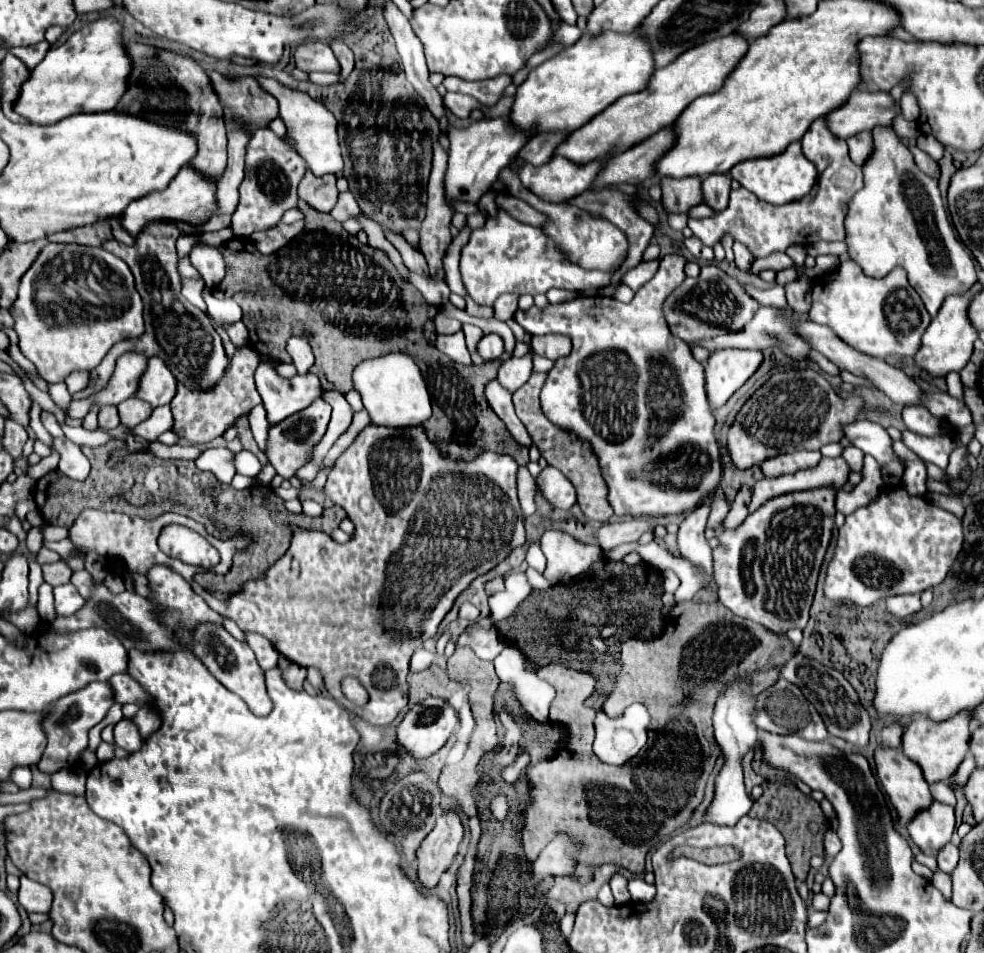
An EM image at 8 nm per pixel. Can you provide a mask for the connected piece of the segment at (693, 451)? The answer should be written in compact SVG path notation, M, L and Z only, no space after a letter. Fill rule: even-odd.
M676 252L664 256L655 277L635 293L631 303L621 303L611 297L577 297L557 305L549 303L545 307L533 305L527 311L519 309L515 313L515 321L532 336L545 333L569 335L573 349L567 357L559 357L555 361L555 367L547 373L547 381L541 389L541 409L553 425L575 433L581 441L587 441L591 445L593 453L599 459L603 479L607 481L607 499L613 505L615 515L681 515L697 509L703 505L703 501L707 501L711 505L707 527L717 529L727 517L731 503L723 493L717 493L721 481L721 459L713 435L715 419L705 395L703 365L695 361L689 343L671 337L671 329L667 329L667 321L663 317L665 297L686 278L685 264L686 258ZM649 401L659 401L661 407L651 409ZM683 451L685 457L695 459L707 455L709 463L703 475L699 475L697 481L689 483L689 489L685 491L671 491L673 487L651 483L649 475L655 469L653 463L663 463Z

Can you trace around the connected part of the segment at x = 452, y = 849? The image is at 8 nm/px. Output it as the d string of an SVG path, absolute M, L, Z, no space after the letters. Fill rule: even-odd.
M445 813L437 819L435 829L423 839L417 849L417 873L419 883L427 889L433 889L439 883L439 877L447 871L453 857L457 855L459 843L463 839L463 825L455 813Z

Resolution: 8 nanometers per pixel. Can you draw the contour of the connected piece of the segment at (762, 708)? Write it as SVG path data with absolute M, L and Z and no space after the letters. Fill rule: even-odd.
M777 679L767 691L763 691L757 697L753 713L755 713L755 725L759 729L767 729L767 731L775 731L775 733L793 733L793 731L797 731L799 737L809 739L809 741L825 741L829 737L823 719L819 717L815 707L803 697L801 689L797 689L793 683L783 681L783 679Z

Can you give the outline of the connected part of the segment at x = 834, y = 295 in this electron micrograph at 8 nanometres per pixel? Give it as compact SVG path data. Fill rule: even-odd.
M845 261L829 275L813 281L811 297L813 305L809 317L815 323L835 329L841 341L847 341L853 349L875 359L885 359L887 355L915 355L921 335L929 325L929 313L901 267L883 279L873 279L863 275L855 261Z

